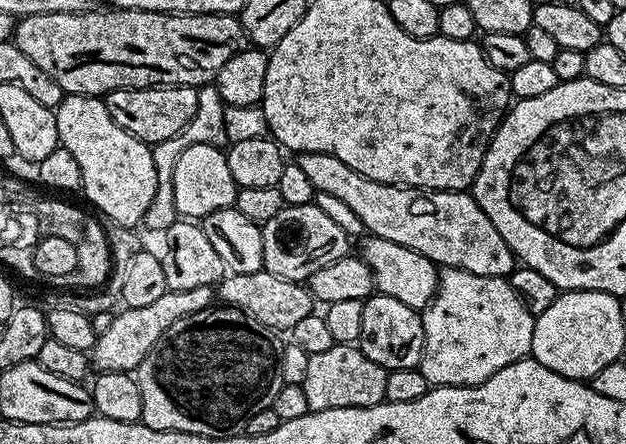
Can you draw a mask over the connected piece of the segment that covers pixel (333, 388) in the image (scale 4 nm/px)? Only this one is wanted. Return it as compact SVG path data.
M334 343L325 353L310 356L302 388L311 411L327 411L341 407L371 407L385 400L384 385L388 372L376 361L368 361L361 347Z

